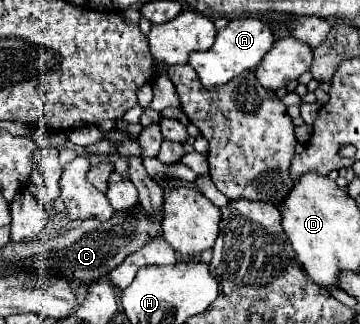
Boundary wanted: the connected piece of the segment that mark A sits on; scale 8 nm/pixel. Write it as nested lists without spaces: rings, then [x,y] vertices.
[[[257,18],[231,20],[223,30],[217,32],[217,40],[207,52],[193,52],[189,56],[189,64],[195,68],[203,86],[211,88],[211,86],[227,84],[231,78],[239,76],[241,72],[257,68],[257,64],[269,52],[273,42],[275,42],[273,32],[265,22],[261,22]]]

